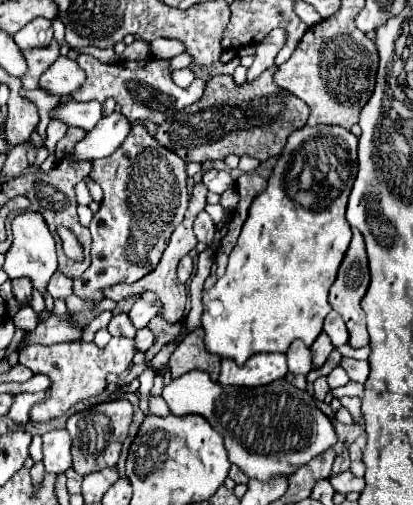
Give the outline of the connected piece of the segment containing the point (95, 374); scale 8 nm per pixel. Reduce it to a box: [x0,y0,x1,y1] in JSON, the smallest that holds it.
[20,339,138,421]

